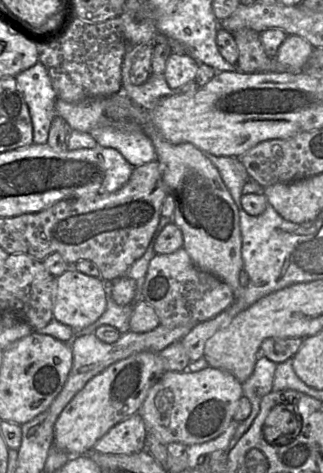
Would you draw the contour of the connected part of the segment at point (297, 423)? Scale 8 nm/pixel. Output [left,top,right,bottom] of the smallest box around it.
[263,404,301,446]

